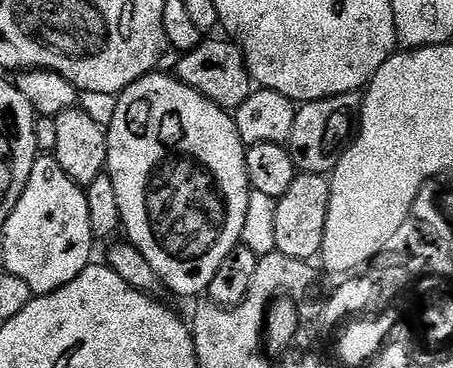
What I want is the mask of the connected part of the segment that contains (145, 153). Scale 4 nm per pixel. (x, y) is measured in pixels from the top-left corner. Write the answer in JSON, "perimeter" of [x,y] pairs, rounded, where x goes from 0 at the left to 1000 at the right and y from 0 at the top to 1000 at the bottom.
{"perimeter":[[[336,193],[322,198],[311,215],[302,215],[269,253],[260,255],[263,277],[258,302],[249,313],[249,334],[234,342],[236,367],[236,454],[232,470],[245,481],[249,511],[258,530],[258,554],[265,565],[269,620],[280,628],[278,652],[329,704],[329,726],[360,766],[371,788],[380,785],[395,807],[430,807],[455,799],[461,769],[470,769],[470,747],[479,747],[479,726],[497,707],[497,693],[514,682],[519,668],[536,652],[536,620],[541,617],[541,573],[550,573],[550,530],[554,527],[554,489],[545,473],[545,410],[532,367],[523,356],[523,334],[517,315],[503,299],[492,296],[479,280],[470,280],[453,258],[426,247],[393,207]]]}

